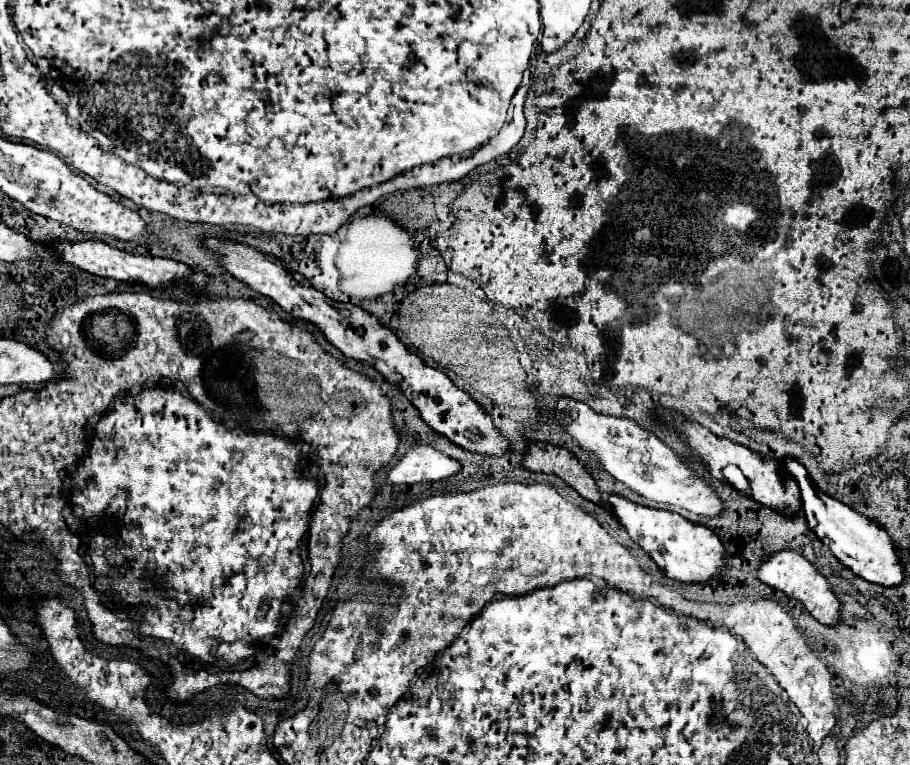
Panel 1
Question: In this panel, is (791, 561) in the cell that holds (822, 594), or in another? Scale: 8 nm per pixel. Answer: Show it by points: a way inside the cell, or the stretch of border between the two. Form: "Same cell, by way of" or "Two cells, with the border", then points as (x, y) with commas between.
Same cell, by way of (802, 582)

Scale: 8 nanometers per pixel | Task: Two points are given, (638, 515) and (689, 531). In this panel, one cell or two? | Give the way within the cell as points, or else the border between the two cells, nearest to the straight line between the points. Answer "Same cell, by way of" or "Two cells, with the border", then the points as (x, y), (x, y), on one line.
Same cell, by way of (648, 525), (657, 530)

